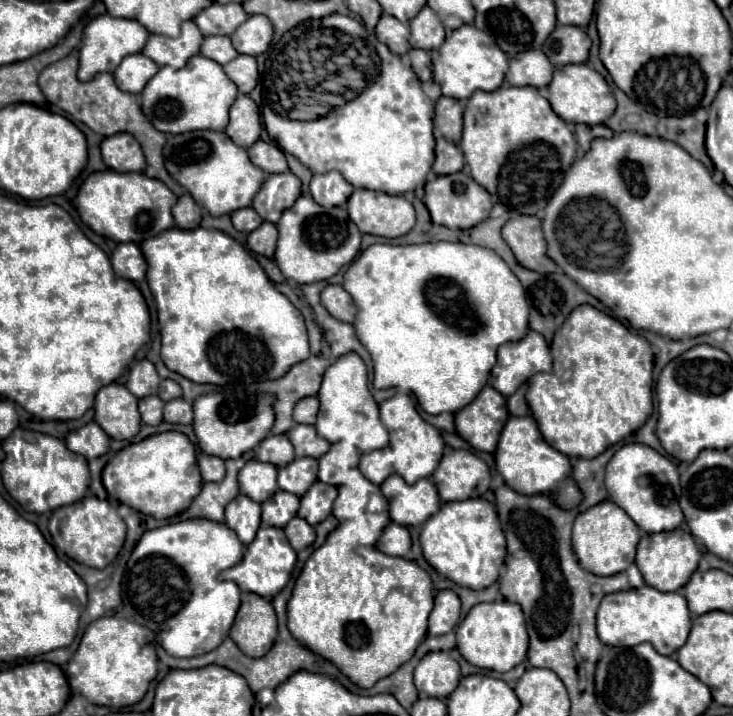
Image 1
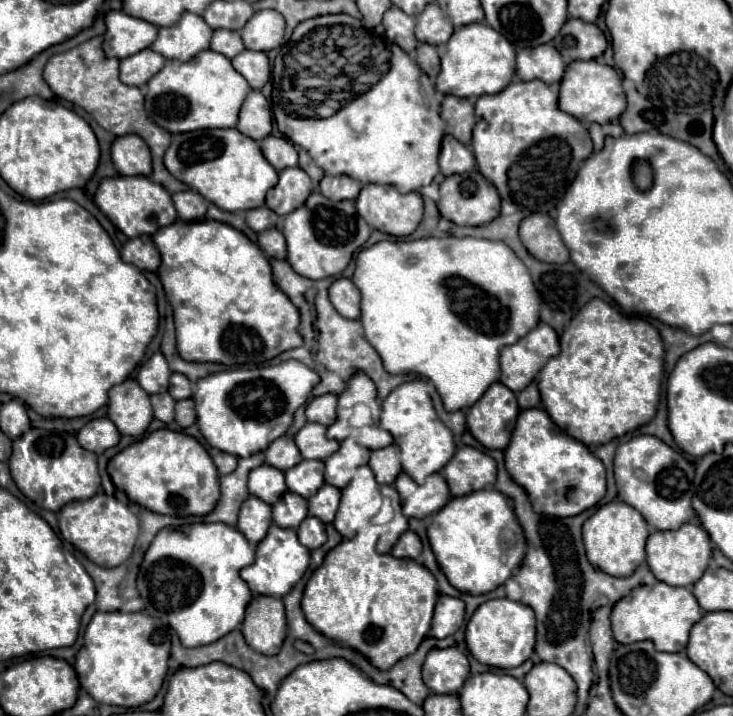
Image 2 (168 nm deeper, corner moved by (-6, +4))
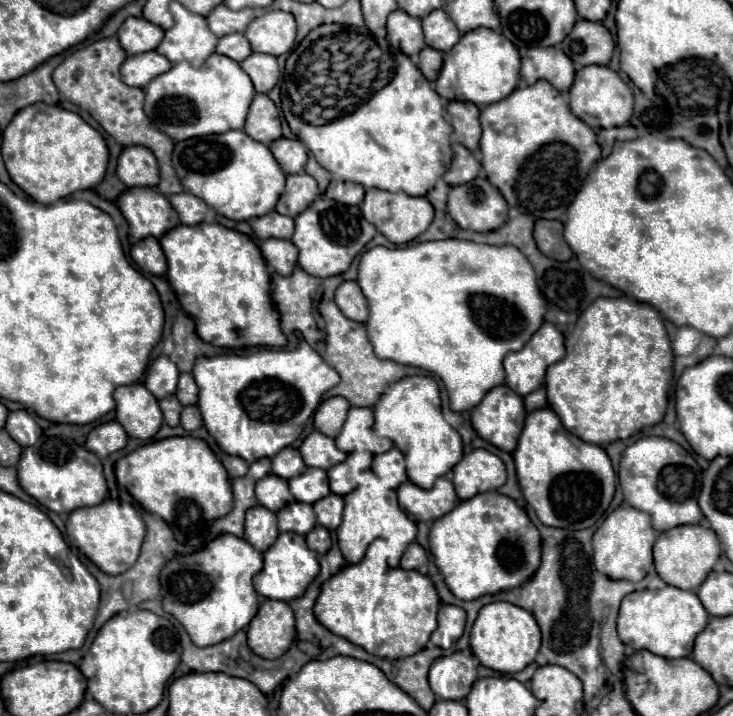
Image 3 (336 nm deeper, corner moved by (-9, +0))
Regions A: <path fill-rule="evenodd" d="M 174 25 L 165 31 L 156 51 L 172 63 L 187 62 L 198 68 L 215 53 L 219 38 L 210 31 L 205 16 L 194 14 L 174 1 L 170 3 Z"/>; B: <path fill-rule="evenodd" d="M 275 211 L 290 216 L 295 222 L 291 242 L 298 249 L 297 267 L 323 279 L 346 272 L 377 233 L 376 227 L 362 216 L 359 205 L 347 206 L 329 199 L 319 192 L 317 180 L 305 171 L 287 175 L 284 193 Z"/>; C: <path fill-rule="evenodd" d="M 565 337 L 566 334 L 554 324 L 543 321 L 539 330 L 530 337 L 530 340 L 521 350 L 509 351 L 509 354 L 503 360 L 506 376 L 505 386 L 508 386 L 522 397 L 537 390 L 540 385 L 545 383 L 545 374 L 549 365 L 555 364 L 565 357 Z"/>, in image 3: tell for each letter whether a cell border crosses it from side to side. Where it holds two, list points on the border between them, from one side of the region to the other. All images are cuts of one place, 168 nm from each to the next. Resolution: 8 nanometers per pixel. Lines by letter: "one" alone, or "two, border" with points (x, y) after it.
A: one
B: two, border (321, 193), (307, 207), (293, 219)
C: one

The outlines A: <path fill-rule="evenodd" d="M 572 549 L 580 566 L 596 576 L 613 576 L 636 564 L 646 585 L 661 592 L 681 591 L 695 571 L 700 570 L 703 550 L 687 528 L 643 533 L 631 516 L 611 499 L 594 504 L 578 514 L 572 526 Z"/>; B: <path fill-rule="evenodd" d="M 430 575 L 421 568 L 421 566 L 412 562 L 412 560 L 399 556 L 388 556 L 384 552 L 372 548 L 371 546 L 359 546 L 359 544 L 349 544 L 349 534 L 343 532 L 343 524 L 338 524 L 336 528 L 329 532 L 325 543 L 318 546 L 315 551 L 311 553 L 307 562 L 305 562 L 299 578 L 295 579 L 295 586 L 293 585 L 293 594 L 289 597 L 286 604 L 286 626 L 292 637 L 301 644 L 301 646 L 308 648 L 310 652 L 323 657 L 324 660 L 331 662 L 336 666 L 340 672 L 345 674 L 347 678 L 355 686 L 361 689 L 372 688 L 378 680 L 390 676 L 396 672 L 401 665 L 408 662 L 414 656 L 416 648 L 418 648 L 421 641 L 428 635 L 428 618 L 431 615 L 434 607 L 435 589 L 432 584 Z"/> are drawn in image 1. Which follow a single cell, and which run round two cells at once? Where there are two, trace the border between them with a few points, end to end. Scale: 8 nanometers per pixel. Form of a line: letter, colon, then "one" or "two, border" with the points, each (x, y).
A: two, border (641, 533), (636, 543), (634, 563)
B: one

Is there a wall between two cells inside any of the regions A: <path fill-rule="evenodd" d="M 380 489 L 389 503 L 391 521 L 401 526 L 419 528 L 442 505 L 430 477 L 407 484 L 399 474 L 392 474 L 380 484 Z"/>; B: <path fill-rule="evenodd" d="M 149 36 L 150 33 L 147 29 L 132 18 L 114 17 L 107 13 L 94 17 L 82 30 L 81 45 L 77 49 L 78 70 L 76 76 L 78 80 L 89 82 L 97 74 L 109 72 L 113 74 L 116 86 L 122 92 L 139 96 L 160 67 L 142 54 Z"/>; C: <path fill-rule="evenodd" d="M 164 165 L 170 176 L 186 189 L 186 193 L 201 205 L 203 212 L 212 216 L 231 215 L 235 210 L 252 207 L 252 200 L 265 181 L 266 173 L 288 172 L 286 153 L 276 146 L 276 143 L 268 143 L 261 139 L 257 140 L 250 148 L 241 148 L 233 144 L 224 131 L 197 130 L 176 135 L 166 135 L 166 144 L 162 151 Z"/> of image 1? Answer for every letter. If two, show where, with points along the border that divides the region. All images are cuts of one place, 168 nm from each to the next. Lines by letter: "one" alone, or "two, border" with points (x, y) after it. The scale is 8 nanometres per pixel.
A: one
B: two, border (141, 53), (133, 52), (127, 55), (111, 72)
C: two, border (247, 149), (248, 157), (265, 173)

